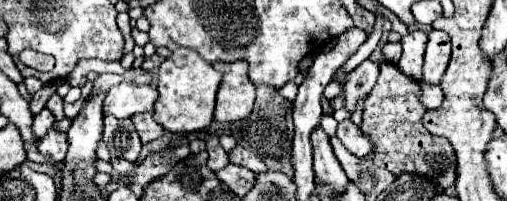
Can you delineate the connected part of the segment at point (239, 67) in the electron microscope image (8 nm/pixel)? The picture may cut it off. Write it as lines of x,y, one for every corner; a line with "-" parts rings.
231,61
231,63
213,63
217,71
223,73
221,87
217,91
217,121
241,121
245,119
255,101
255,87
249,81
249,65
247,61

